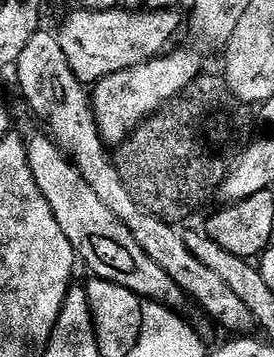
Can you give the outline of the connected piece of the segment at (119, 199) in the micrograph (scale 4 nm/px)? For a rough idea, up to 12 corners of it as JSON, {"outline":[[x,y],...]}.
{"outline":[[53,30],[16,64],[30,111],[183,296],[230,333],[248,305],[124,185]]}

